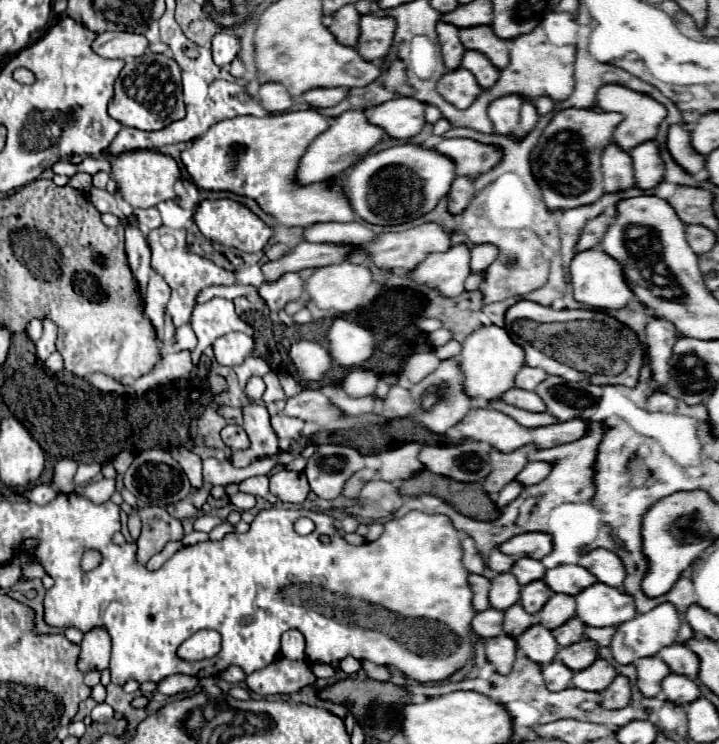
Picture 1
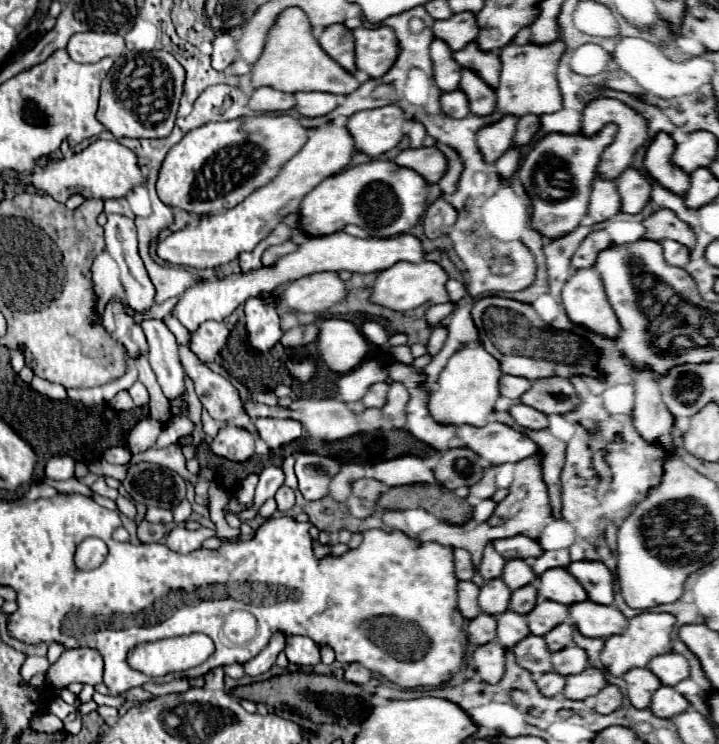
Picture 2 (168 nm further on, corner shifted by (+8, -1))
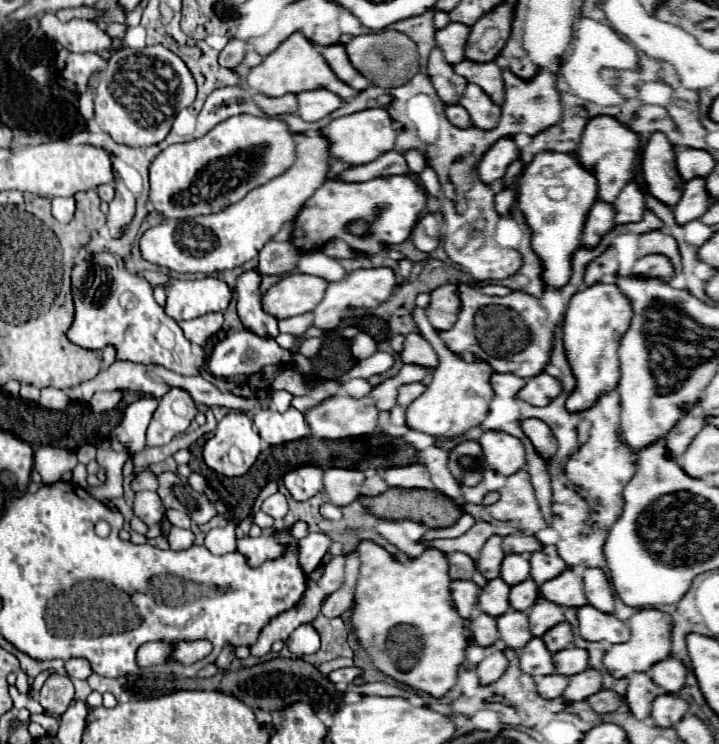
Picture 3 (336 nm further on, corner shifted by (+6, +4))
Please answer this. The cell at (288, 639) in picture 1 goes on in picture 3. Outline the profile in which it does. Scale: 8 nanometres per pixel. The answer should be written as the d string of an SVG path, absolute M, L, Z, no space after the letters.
M302 625L288 637L286 645L288 645L290 653L296 655L296 657L312 655L320 649L320 637L318 637L318 633L314 631L312 625Z

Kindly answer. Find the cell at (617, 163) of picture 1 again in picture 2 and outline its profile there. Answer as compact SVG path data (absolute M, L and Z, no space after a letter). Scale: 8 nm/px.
M596 176L592 196L590 196L590 206L588 206L588 216L594 222L602 222L614 216L616 212L620 212L620 194L616 182L600 180L600 176Z

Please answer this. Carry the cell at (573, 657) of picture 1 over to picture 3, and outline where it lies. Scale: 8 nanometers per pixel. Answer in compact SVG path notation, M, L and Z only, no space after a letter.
M578 647L562 649L562 651L554 653L552 659L554 659L556 673L560 673L564 677L572 677L572 675L588 669L588 651L578 649Z

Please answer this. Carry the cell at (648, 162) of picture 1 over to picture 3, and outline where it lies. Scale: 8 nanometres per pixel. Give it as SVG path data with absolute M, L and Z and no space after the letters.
M628 183L622 193L618 195L616 203L616 225L626 225L626 223L638 223L644 215L644 193L638 189L636 183Z

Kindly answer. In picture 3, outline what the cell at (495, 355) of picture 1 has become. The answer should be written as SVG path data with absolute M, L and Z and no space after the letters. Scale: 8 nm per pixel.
M416 307L412 311L412 319L418 327L418 333L430 341L430 345L434 347L434 351L440 357L440 365L436 369L436 373L432 373L432 381L428 385L428 389L408 407L406 411L406 425L414 431L426 433L434 439L458 439L462 437L466 431L470 431L472 427L478 427L486 415L488 415L488 405L492 401L492 387L490 387L490 367L484 361L464 361L458 355L450 353L444 343L436 337L426 313L422 307Z

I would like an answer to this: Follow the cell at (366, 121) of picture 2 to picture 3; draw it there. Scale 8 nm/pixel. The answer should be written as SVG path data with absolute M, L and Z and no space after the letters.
M366 109L360 113L352 113L352 115L334 119L322 131L322 135L328 139L330 157L340 159L348 165L364 165L394 147L394 141L398 135L398 125L390 119L386 109Z

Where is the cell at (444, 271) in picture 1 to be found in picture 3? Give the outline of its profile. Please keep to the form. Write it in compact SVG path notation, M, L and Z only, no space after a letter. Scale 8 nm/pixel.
M388 267L358 269L358 271L348 273L342 281L328 283L326 295L316 307L316 327L322 331L336 329L348 309L352 309L352 307L378 307L396 291L396 287L398 287L398 277Z

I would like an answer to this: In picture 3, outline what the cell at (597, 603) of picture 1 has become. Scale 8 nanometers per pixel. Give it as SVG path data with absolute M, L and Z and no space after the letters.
M584 605L578 609L580 637L586 641L606 641L606 643L626 643L630 639L628 625L620 621L616 615L602 613L592 605Z

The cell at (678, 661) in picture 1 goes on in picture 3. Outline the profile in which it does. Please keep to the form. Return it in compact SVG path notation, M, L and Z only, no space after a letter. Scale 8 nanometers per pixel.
M668 657L646 673L650 675L650 679L654 679L654 683L658 683L658 687L662 687L664 693L678 693L684 687L688 669L676 657Z

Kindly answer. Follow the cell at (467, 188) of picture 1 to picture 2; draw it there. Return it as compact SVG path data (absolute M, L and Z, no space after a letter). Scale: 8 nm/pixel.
M444 196L436 198L436 200L428 206L428 210L426 210L426 214L424 214L424 220L422 220L422 222L424 222L424 232L426 232L426 236L428 236L428 238L438 238L438 236L442 236L444 230L446 230L446 226L448 226L448 224L454 224L456 218L458 218L456 208L454 208Z

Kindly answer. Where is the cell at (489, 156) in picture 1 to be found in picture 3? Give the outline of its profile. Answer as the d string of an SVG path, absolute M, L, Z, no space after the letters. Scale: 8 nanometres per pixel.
M388 151L388 153L382 153L378 159L374 159L370 163L342 171L336 179L346 179L346 183L362 183L362 181L374 179L374 177L406 175L406 173L408 173L408 167L406 167L404 155L400 155L396 151Z

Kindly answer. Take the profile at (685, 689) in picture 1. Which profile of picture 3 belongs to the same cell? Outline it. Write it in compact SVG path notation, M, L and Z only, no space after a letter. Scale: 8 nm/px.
M664 693L658 699L654 699L650 719L654 721L656 727L672 727L686 715L688 715L688 703L680 697Z

